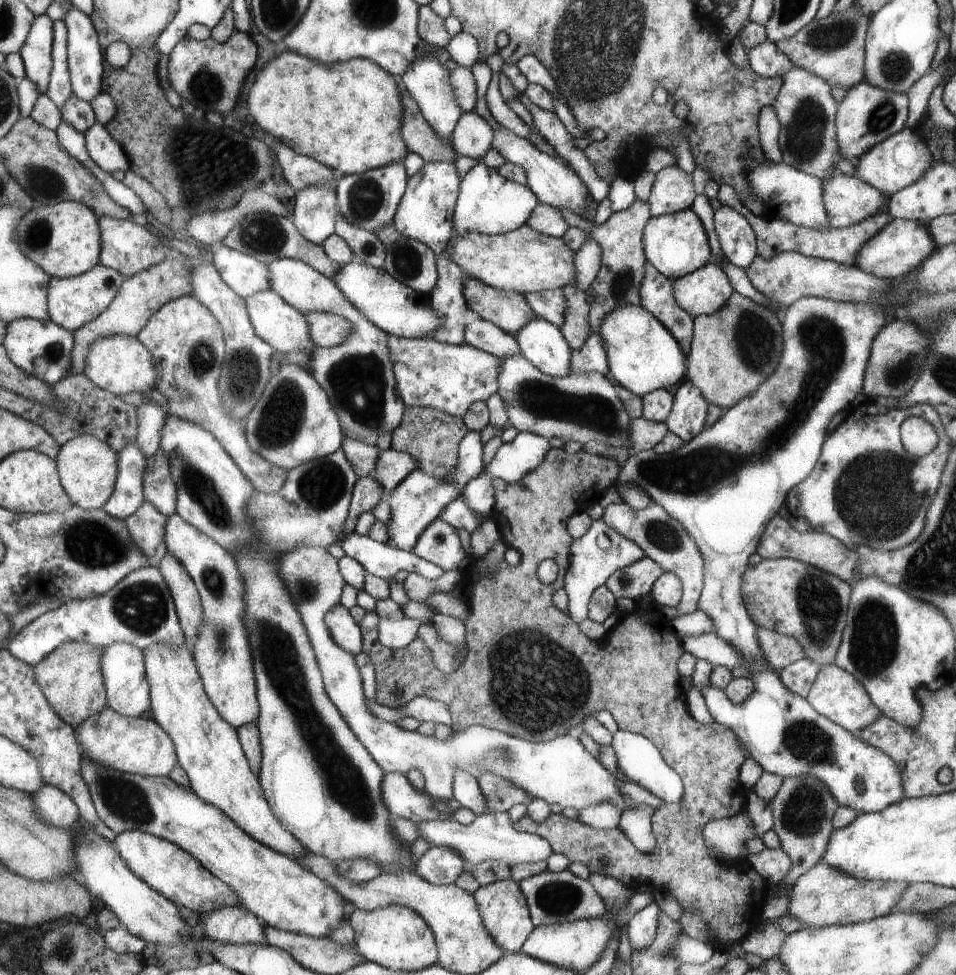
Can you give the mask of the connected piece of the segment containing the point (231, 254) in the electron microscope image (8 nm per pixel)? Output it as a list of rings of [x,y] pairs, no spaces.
[[[223,245],[213,254],[212,262],[223,279],[244,299],[272,288],[268,264],[256,257],[240,254]]]

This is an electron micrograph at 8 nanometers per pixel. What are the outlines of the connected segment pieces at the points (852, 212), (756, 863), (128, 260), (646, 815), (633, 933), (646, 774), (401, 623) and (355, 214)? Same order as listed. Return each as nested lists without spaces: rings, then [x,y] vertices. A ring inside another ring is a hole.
[[[837,173],[823,182],[822,200],[830,227],[840,228],[874,216],[890,199],[855,175]]]
[[[764,847],[762,852],[749,853],[746,860],[770,884],[780,882],[792,868],[790,856],[780,849]]]
[[[101,216],[100,222],[104,244],[101,256],[102,265],[119,270],[126,278],[129,278],[132,273],[150,268],[166,258],[164,246],[158,238],[159,233],[153,231],[141,219],[120,220],[110,218],[110,216]]]
[[[639,804],[638,808],[623,811],[619,827],[630,838],[632,844],[643,853],[651,853],[656,846],[651,818],[655,808],[650,804]]]
[[[652,901],[648,906],[634,914],[623,928],[624,936],[630,940],[632,950],[646,950],[654,944],[657,927],[659,926],[660,906]]]
[[[619,728],[613,733],[611,746],[617,757],[617,770],[628,778],[628,782],[638,784],[640,788],[654,794],[656,798],[660,798],[664,802],[677,804],[682,800],[684,794],[682,778],[676,774],[676,770],[672,770],[664,762],[659,748],[652,744],[651,740],[641,734],[631,733]]]
[[[381,618],[379,622],[379,641],[391,649],[408,646],[417,637],[420,621],[416,619],[388,620]]]
[[[392,162],[362,174],[345,175],[336,186],[339,214],[347,218],[348,222],[372,234],[378,234],[380,228],[394,224],[396,211],[406,194],[407,182],[410,180],[405,163]]]

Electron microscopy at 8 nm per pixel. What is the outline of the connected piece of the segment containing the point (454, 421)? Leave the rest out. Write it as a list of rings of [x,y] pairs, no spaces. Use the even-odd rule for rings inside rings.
[[[407,406],[400,426],[394,430],[391,447],[399,449],[400,452],[412,454],[418,462],[420,472],[442,480],[456,468],[456,463],[459,462],[459,444],[468,431],[461,416],[446,414],[432,407]]]

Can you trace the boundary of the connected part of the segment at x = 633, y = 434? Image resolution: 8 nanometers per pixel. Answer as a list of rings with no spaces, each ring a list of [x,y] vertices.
[[[634,417],[630,427],[630,442],[632,448],[628,451],[630,455],[637,452],[653,449],[664,436],[668,434],[669,428],[665,422],[652,422],[642,417]]]

